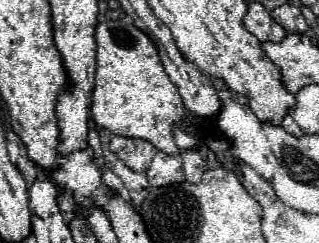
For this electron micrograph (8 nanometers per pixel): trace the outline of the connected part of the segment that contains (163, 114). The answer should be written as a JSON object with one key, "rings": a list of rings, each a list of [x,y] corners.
{"rings":[[[128,19],[106,21],[96,27],[98,67],[92,99],[92,119],[98,127],[104,127],[114,135],[146,139],[156,149],[168,155],[178,155],[180,149],[176,149],[172,139],[172,125],[184,119],[182,97],[176,85],[168,79],[152,39],[136,25],[126,21]]]}

